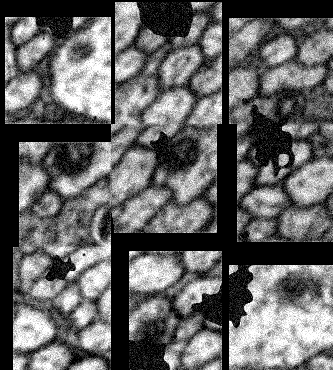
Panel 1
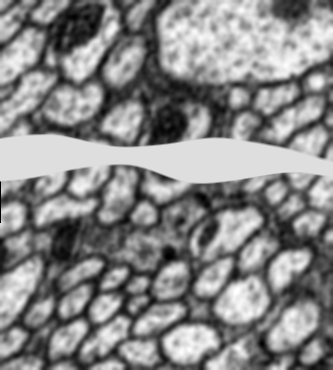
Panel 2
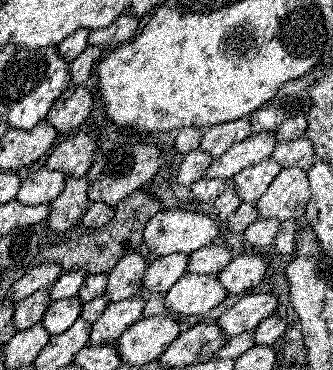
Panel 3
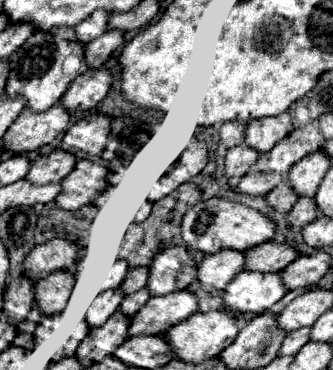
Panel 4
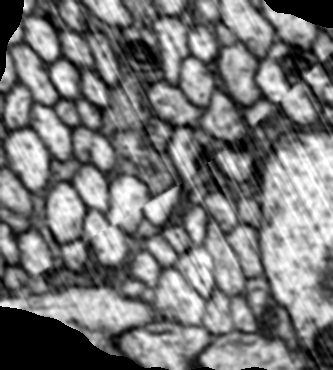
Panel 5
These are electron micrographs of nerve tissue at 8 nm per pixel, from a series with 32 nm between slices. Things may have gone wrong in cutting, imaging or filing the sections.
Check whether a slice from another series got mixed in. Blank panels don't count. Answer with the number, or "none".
none

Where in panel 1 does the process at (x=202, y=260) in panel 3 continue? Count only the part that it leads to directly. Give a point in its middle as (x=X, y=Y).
(x=52, y=359)

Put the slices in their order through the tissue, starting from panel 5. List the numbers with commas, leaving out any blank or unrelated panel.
5, 3, 2, 4, 1

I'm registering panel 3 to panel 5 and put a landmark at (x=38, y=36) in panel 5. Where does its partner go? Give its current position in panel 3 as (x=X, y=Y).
(x=20, y=353)

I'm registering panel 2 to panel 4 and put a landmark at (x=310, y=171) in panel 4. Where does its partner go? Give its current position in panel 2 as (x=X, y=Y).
(x=310, y=142)

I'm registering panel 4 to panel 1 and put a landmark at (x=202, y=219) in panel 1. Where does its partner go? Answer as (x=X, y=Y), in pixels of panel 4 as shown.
(x=63, y=122)

